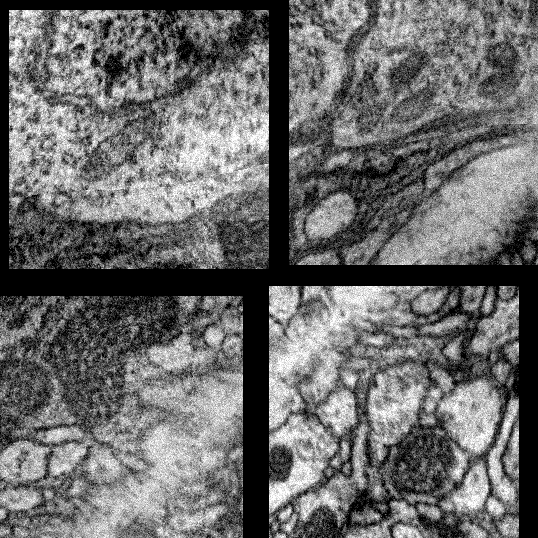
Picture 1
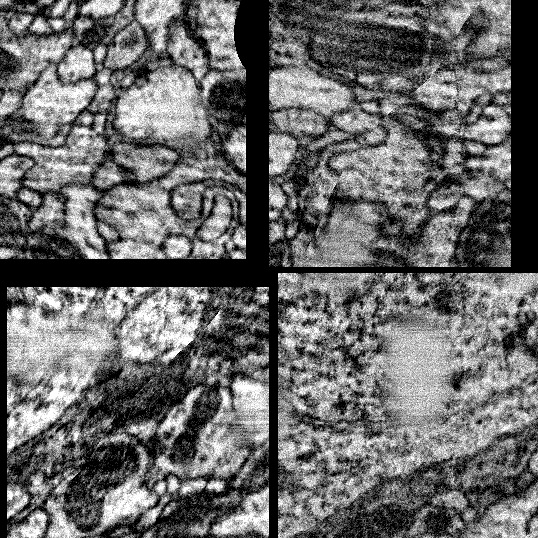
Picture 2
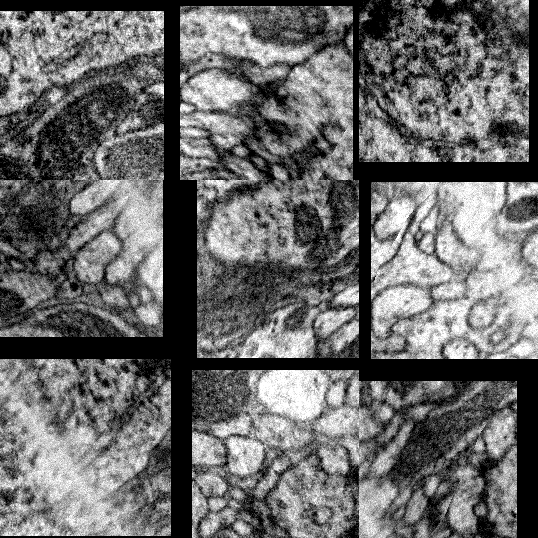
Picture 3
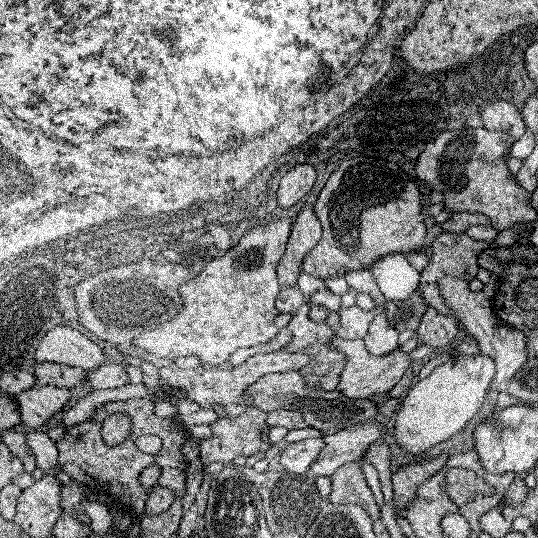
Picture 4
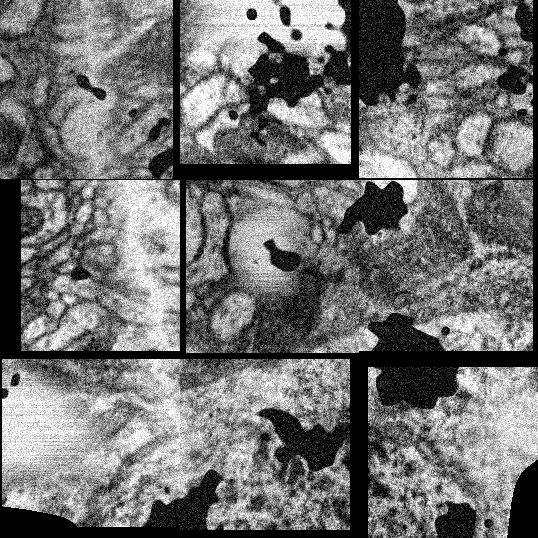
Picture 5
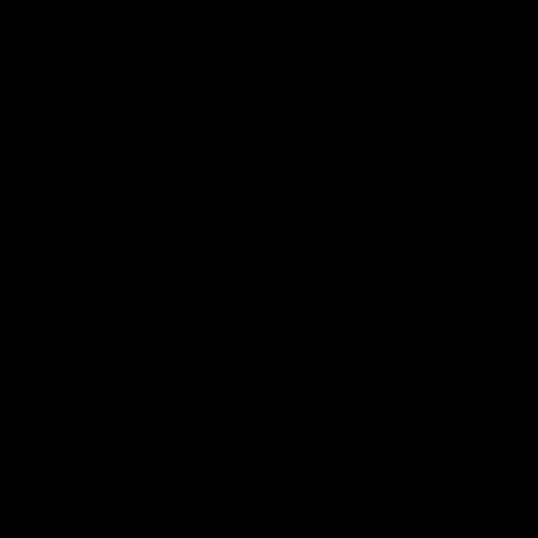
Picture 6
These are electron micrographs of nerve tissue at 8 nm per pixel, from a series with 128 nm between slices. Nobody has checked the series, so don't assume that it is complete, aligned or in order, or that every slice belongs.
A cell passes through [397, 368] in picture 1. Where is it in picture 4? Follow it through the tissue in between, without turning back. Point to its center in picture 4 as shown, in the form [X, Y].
[434, 328]

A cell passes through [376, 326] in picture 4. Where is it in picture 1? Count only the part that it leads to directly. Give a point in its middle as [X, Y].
[339, 413]

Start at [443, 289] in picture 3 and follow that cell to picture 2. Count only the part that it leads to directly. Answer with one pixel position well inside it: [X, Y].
[110, 174]

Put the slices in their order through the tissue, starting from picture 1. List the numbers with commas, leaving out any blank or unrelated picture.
1, 5, 3, 2, 4

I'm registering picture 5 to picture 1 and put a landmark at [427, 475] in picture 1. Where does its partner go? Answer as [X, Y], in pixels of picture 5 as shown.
[125, 50]

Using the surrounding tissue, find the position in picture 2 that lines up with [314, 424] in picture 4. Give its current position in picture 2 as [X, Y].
[15, 137]

